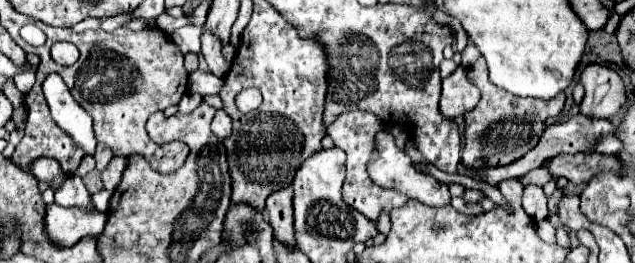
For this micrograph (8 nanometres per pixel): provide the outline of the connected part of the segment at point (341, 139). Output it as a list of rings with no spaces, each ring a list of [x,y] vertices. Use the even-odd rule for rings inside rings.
[[[346,111],[342,113],[330,127],[328,127],[328,135],[332,137],[334,145],[340,147],[346,153],[346,181],[344,181],[344,201],[354,207],[356,211],[360,211],[362,215],[366,215],[368,219],[376,221],[380,217],[382,211],[390,213],[392,209],[398,209],[400,205],[406,205],[408,197],[392,191],[392,189],[382,189],[378,185],[374,185],[366,173],[366,159],[370,159],[370,153],[374,149],[374,135],[378,131],[382,131],[384,125],[382,121],[368,111]]]

